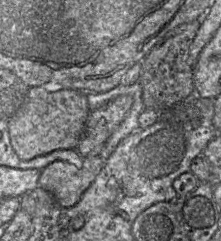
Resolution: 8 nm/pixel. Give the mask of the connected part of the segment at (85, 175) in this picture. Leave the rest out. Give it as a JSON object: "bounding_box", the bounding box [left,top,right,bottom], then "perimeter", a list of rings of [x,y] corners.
{"bounding_box":[39,156,105,208],"perimeter":[[[101,156],[85,157],[80,164],[57,160],[41,172],[39,186],[49,191],[62,208],[76,205],[105,165]]]}

